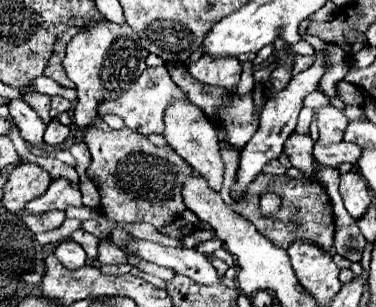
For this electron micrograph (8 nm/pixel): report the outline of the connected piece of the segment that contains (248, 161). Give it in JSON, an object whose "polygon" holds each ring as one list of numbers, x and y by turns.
{"polygon":[[316,52,316,54,314,54,314,64,312,64,310,68,306,68,306,70,300,72,300,74,296,74,296,76,290,80,288,88,284,88,284,92,278,92,278,94,274,94,274,96,268,98,268,102,264,104,264,108,262,108,262,112,260,112,260,128,256,130,256,134,250,138,250,142,248,142,248,144,244,146,244,150,242,150,240,168,238,168,238,178,236,178,236,184,234,184,234,188,232,188,234,198,244,196,244,192,246,192,250,180,254,180,254,176,256,176,270,160,274,160,274,158,278,158,278,156,282,154,284,142,288,140,288,136,290,136,290,134,294,132,294,128,296,128,296,120,298,120,298,114,300,114,302,106,304,106,304,98,306,98,310,92,314,92,314,90,320,88,320,80,322,80,326,68,328,68,328,56,322,54,322,52]]}

